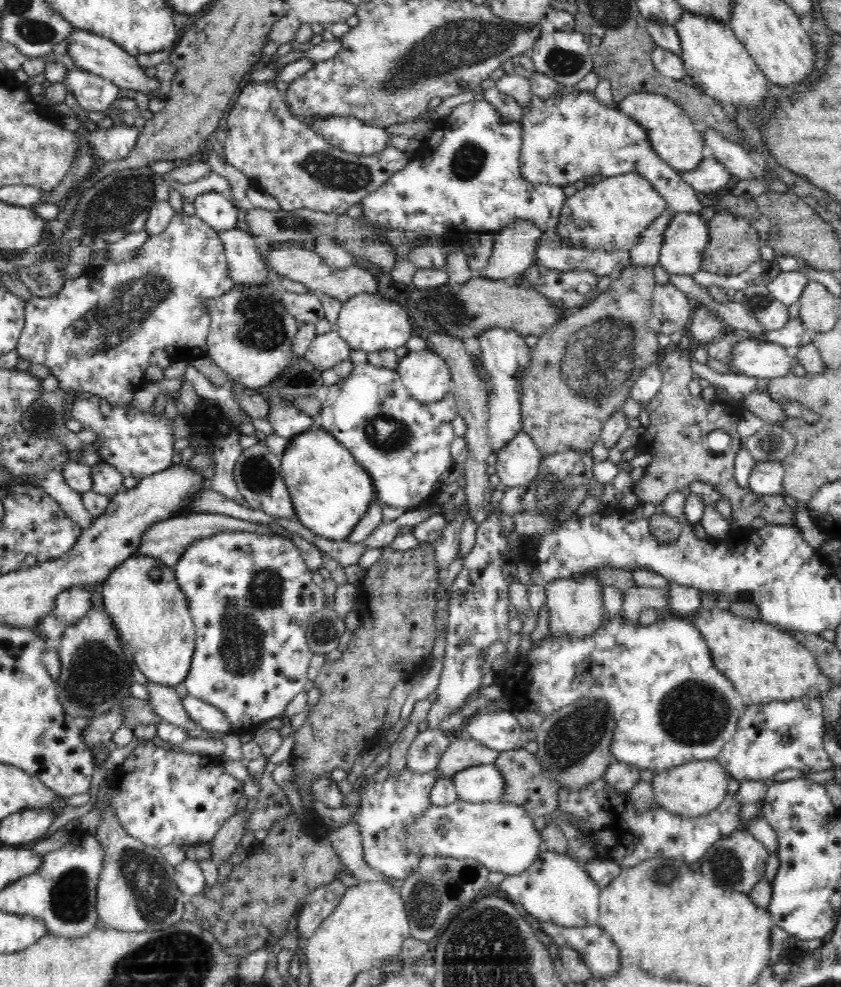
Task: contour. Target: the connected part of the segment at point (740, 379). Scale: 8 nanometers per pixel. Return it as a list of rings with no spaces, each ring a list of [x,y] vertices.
[[[695,358],[690,361],[690,366],[695,378],[705,378],[712,385],[724,388],[732,398],[738,401],[758,388],[758,377],[755,376],[718,373],[710,369],[710,366],[696,361]]]

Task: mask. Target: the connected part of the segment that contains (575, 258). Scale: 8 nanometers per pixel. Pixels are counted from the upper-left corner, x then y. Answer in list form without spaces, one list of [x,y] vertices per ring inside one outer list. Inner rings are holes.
[[[552,230],[546,231],[538,240],[536,256],[537,263],[546,268],[562,272],[583,270],[601,279],[629,263],[627,250],[607,251],[572,246]]]

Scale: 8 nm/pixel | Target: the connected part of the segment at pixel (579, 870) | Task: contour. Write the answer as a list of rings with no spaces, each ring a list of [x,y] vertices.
[[[542,849],[536,860],[524,870],[523,873],[515,875],[506,875],[504,880],[499,884],[499,892],[506,892],[506,896],[512,902],[518,902],[523,912],[532,919],[540,922],[552,922],[563,927],[587,927],[598,925],[599,918],[599,897],[601,886],[598,886],[588,871],[584,869],[584,863],[576,861],[569,854],[558,854],[556,851]]]

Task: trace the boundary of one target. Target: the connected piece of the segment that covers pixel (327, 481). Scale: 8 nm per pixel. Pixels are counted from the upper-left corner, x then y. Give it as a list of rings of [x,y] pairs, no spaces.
[[[312,427],[289,441],[281,456],[281,473],[290,493],[294,513],[312,533],[332,540],[346,540],[371,504],[377,502],[370,475],[352,453],[323,429]]]

